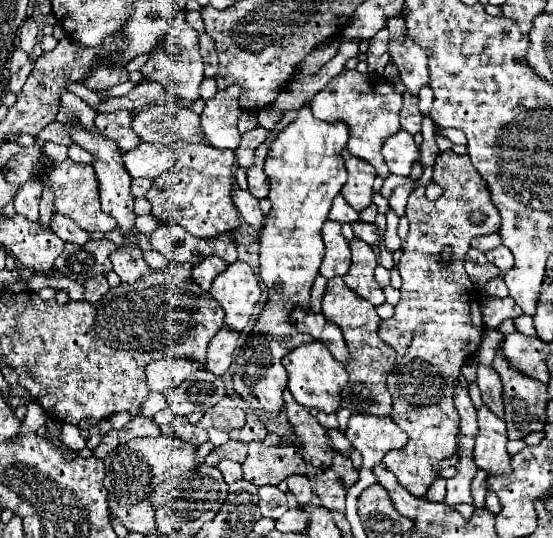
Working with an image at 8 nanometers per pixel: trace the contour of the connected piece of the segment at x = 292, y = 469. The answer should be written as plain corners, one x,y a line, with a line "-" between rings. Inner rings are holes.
266,435
266,439
248,445
248,457
242,463
242,473
244,479
256,487
278,485
290,475
304,475
306,461
298,447
286,443
278,435

